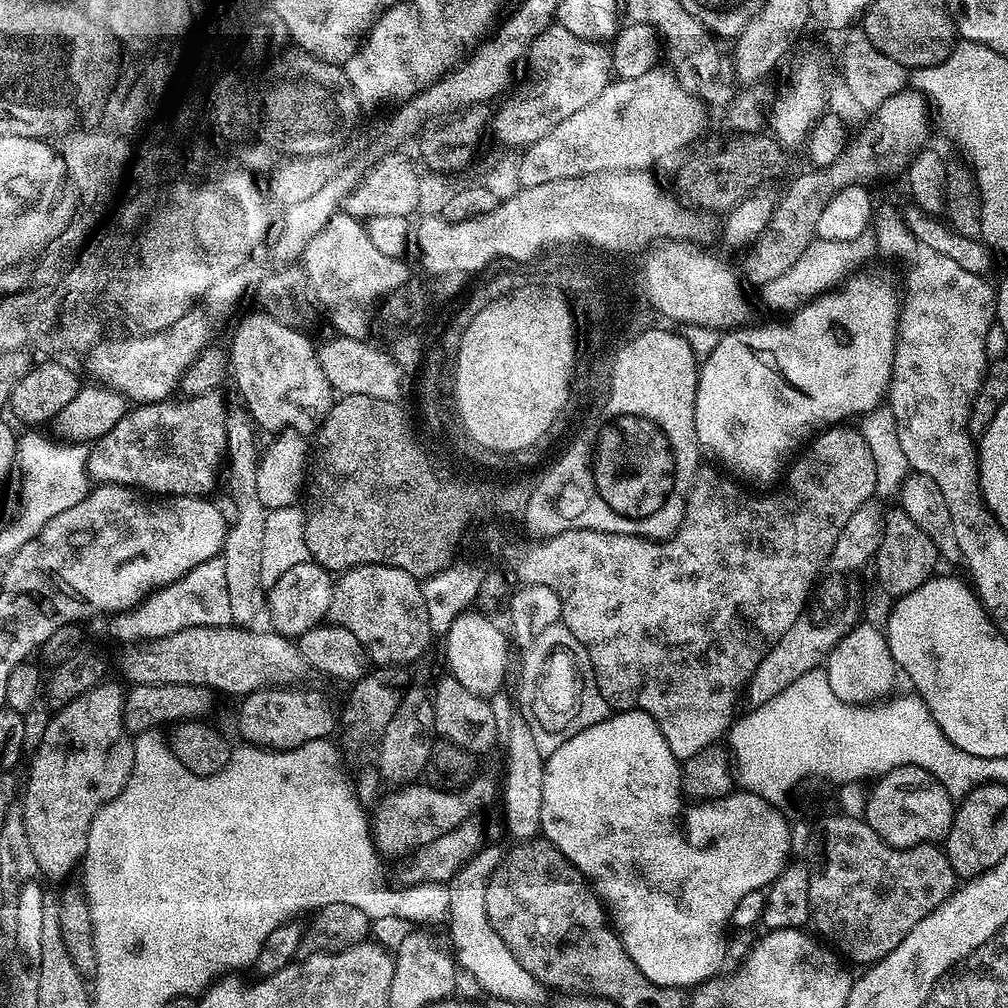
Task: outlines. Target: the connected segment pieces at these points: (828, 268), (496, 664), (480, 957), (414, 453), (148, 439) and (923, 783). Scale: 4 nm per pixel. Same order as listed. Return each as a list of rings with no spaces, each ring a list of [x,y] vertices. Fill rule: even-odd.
[[[869,233],[860,235],[849,245],[814,239],[785,274],[780,274],[773,281],[761,285],[760,298],[768,309],[780,312],[776,314],[791,314],[808,300],[839,287],[849,276],[867,265],[864,263],[876,253],[876,237]]]
[[[464,611],[450,626],[442,640],[444,656],[448,659],[447,671],[454,678],[458,678],[458,682],[462,682],[462,686],[466,686],[470,694],[492,698],[492,695],[503,686],[504,675],[508,672],[510,640],[505,629],[503,632],[490,617],[476,611]]]
[[[496,844],[490,845],[489,848],[488,845],[481,847],[476,855],[471,856],[459,868],[456,877],[448,881],[450,910],[446,927],[452,931],[453,949],[451,948],[451,951],[454,953],[457,965],[463,971],[465,968],[476,979],[477,986],[482,991],[489,992],[487,994],[489,997],[509,1000],[521,1006],[540,1004],[546,995],[544,985],[539,984],[534,978],[534,974],[530,974],[530,970],[526,970],[522,966],[522,962],[518,962],[518,958],[514,958],[514,954],[506,946],[506,942],[502,942],[502,938],[498,938],[486,912],[487,886],[491,883],[492,876],[495,875],[505,855],[505,849],[500,849]]]
[[[352,395],[352,396],[345,396],[343,398],[337,399],[333,405],[331,410],[328,412],[328,415],[326,415],[323,424],[321,425],[320,428],[320,435],[322,434],[324,438],[324,444],[322,446],[322,452],[320,454],[320,458],[318,460],[318,464],[314,466],[314,472],[316,468],[316,476],[314,478],[314,486],[316,488],[316,492],[314,494],[314,502],[310,508],[308,509],[306,517],[305,517],[305,525],[304,525],[304,530],[305,530],[305,538],[307,542],[307,548],[310,552],[309,557],[311,558],[311,561],[313,563],[316,563],[318,565],[321,565],[324,569],[328,570],[329,572],[333,574],[340,574],[345,571],[351,571],[355,567],[376,567],[378,565],[388,565],[388,566],[394,566],[396,569],[400,570],[405,570],[406,573],[410,574],[412,577],[419,579],[419,580],[425,580],[429,578],[429,576],[435,576],[437,572],[441,572],[444,568],[446,568],[449,565],[450,560],[448,560],[452,548],[456,545],[459,545],[460,542],[460,528],[462,526],[465,526],[464,522],[466,522],[466,518],[468,518],[468,506],[464,504],[464,492],[448,492],[446,490],[446,486],[442,486],[440,482],[436,482],[428,472],[424,472],[422,470],[422,460],[420,460],[419,457],[419,451],[417,448],[416,444],[416,439],[415,435],[412,429],[412,426],[409,426],[408,420],[403,412],[403,410],[400,408],[400,404],[397,401],[392,401],[392,400],[386,400],[386,399],[378,399],[378,398],[371,398],[369,395]]]
[[[204,424],[204,440],[200,440],[200,436],[196,436],[196,428],[192,428],[192,432],[188,432],[188,428],[167,428],[165,427],[160,433],[155,436],[152,432],[144,432],[141,436],[136,436],[133,440],[116,440],[115,435],[108,435],[104,439],[101,439],[99,443],[95,445],[95,448],[91,451],[88,457],[88,471],[97,481],[105,484],[123,484],[125,488],[134,488],[144,494],[155,494],[157,497],[162,496],[202,496],[207,497],[208,491],[212,487],[216,488],[218,484],[218,473],[221,471],[222,465],[225,463],[226,454],[220,450],[220,432],[208,432],[208,424]]]
[[[902,766],[879,777],[872,786],[868,792],[864,821],[887,844],[895,848],[912,848],[915,844],[940,842],[947,837],[952,825],[954,801],[934,774],[918,766]]]

